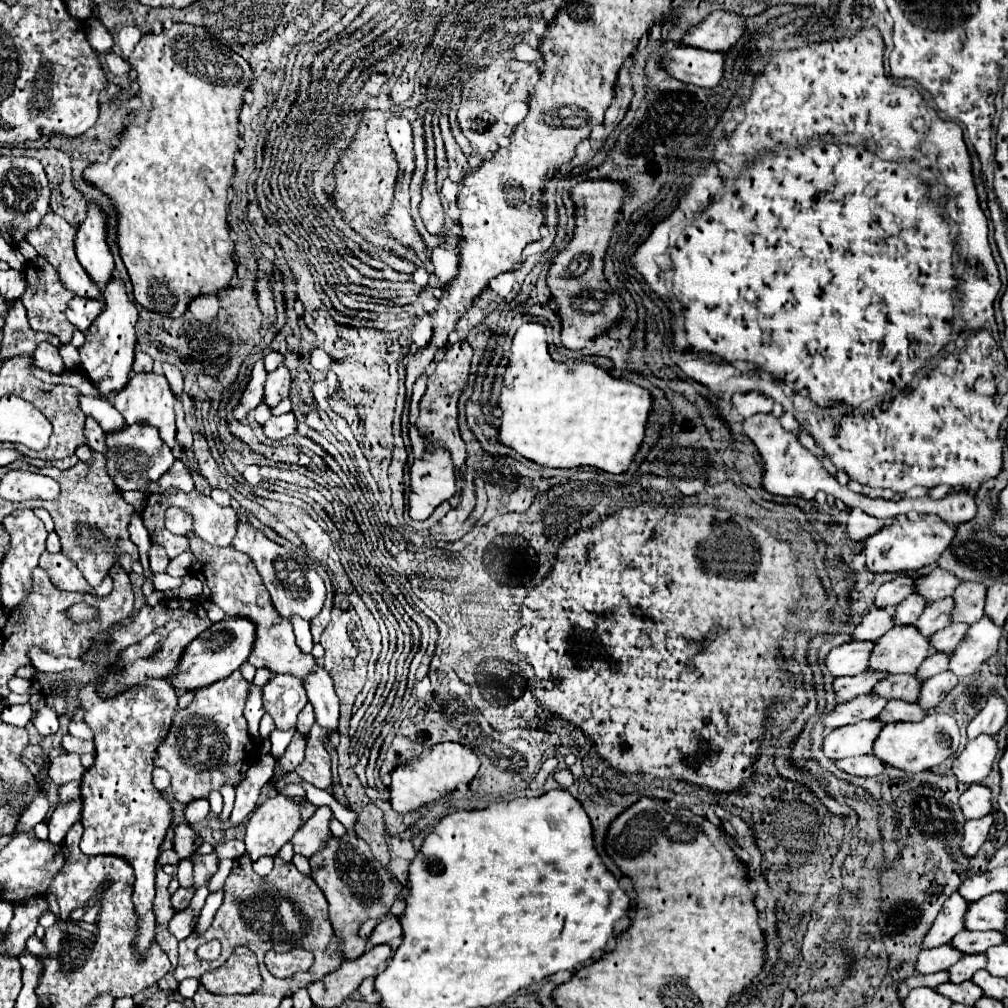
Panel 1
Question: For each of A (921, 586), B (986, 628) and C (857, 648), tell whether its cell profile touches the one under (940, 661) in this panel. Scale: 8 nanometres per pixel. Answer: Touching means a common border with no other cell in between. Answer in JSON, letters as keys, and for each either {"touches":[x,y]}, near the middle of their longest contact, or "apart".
{"A":"apart","B":{"touches":[948,661]},"C":"apart"}

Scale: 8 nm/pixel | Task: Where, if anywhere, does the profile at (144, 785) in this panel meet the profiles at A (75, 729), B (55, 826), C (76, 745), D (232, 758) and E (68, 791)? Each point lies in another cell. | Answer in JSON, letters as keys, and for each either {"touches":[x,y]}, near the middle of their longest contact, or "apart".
{"A":{"touches":[89,728]},"B":{"touches":[81,809]},"C":{"touches":[93,746]},"D":{"touches":[164,738]},"E":{"touches":[80,789]}}

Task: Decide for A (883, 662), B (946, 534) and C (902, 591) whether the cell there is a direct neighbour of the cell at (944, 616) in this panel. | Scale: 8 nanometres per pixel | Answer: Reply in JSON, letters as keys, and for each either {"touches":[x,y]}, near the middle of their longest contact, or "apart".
{"A":{"touches":[919,631]},"B":"apart","C":"apart"}

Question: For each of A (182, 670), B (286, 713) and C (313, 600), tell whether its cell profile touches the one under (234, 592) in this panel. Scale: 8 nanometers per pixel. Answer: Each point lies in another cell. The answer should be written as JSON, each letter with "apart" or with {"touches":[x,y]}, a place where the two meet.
{"A":{"touches":[255,631]},"B":{"touches":[289,673]},"C":{"touches":[261,580]}}

